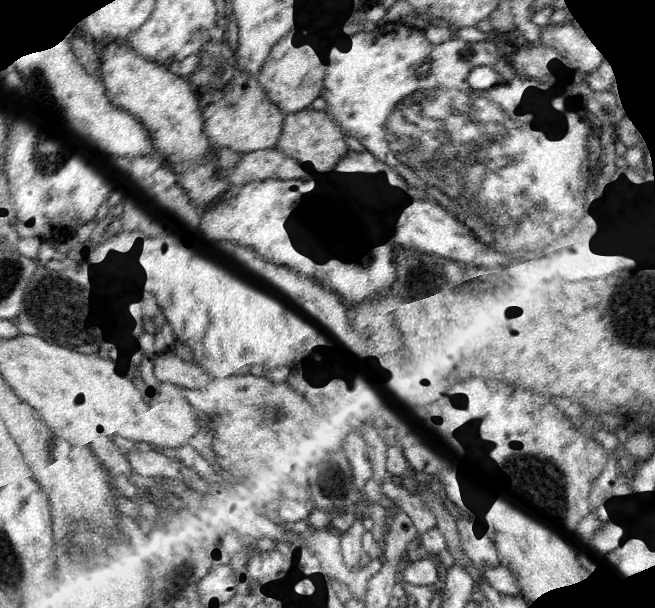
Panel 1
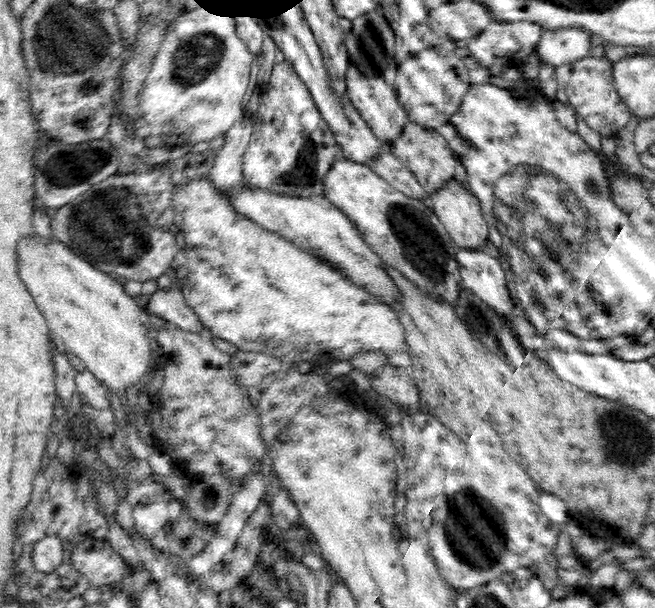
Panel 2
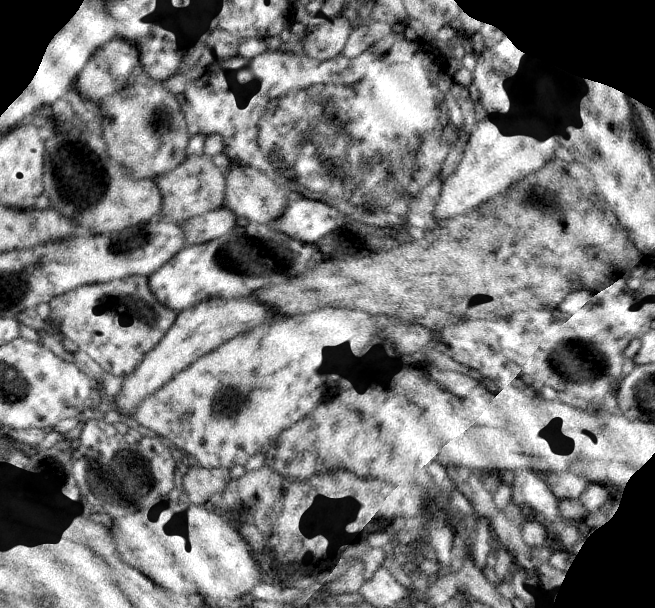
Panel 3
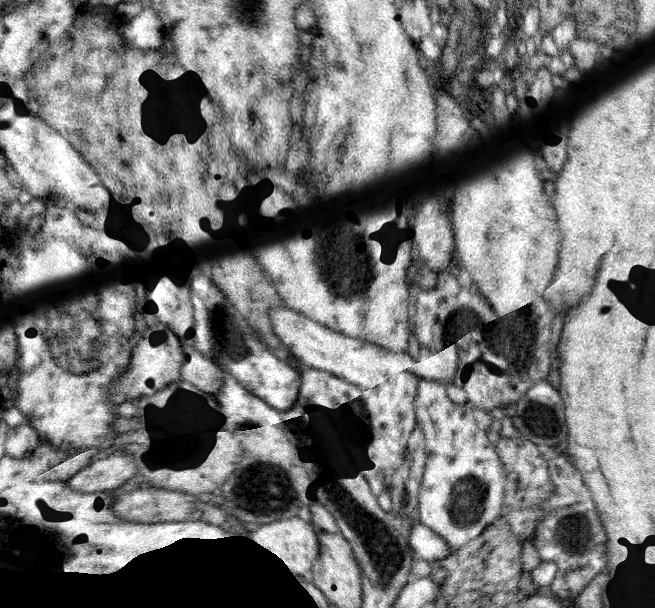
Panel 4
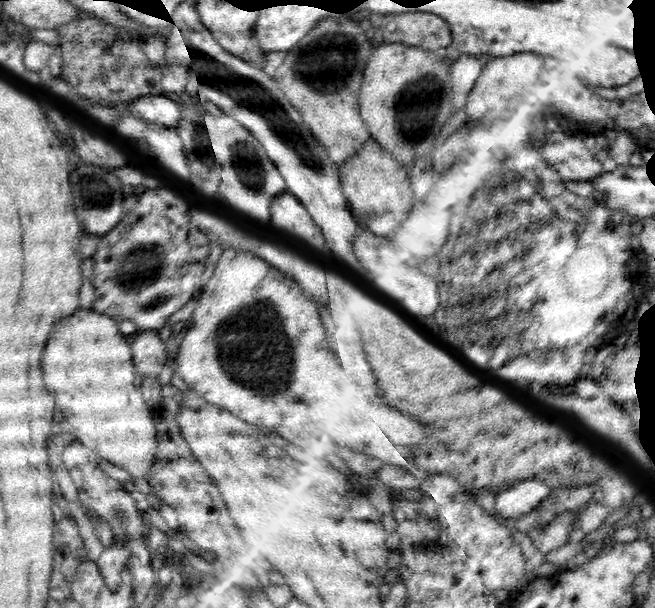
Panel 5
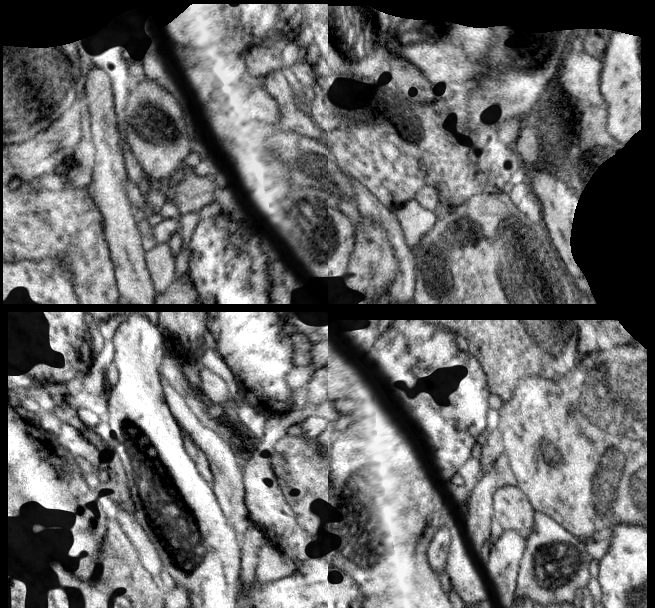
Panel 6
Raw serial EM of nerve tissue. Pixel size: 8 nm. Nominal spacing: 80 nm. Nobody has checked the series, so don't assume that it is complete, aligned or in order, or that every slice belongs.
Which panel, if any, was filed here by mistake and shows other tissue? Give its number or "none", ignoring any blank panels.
6

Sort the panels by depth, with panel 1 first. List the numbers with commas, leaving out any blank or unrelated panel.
1, 2, 3, 4, 5

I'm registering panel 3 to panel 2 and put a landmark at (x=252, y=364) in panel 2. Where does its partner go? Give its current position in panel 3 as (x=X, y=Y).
(x=288, y=439)

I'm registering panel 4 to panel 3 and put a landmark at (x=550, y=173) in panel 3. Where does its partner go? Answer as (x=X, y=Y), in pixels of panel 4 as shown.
(x=43, y=117)

